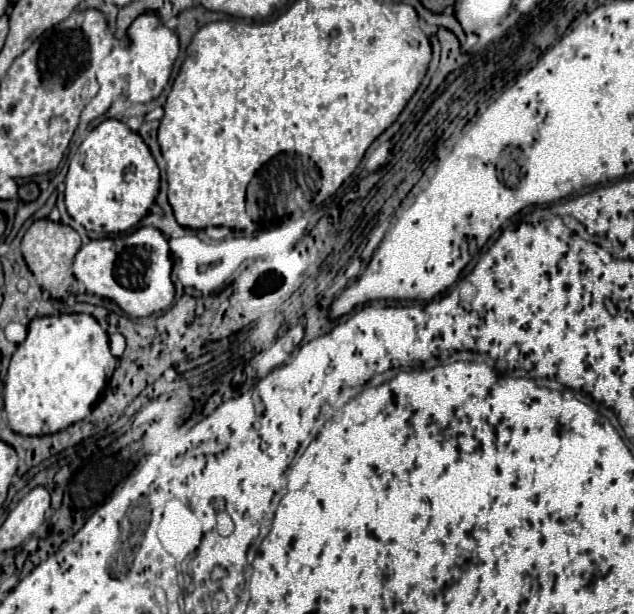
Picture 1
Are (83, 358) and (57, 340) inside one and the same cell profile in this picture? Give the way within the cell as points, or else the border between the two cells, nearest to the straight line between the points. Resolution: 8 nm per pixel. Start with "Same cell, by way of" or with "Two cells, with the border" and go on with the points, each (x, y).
Same cell, by way of (70, 352)

